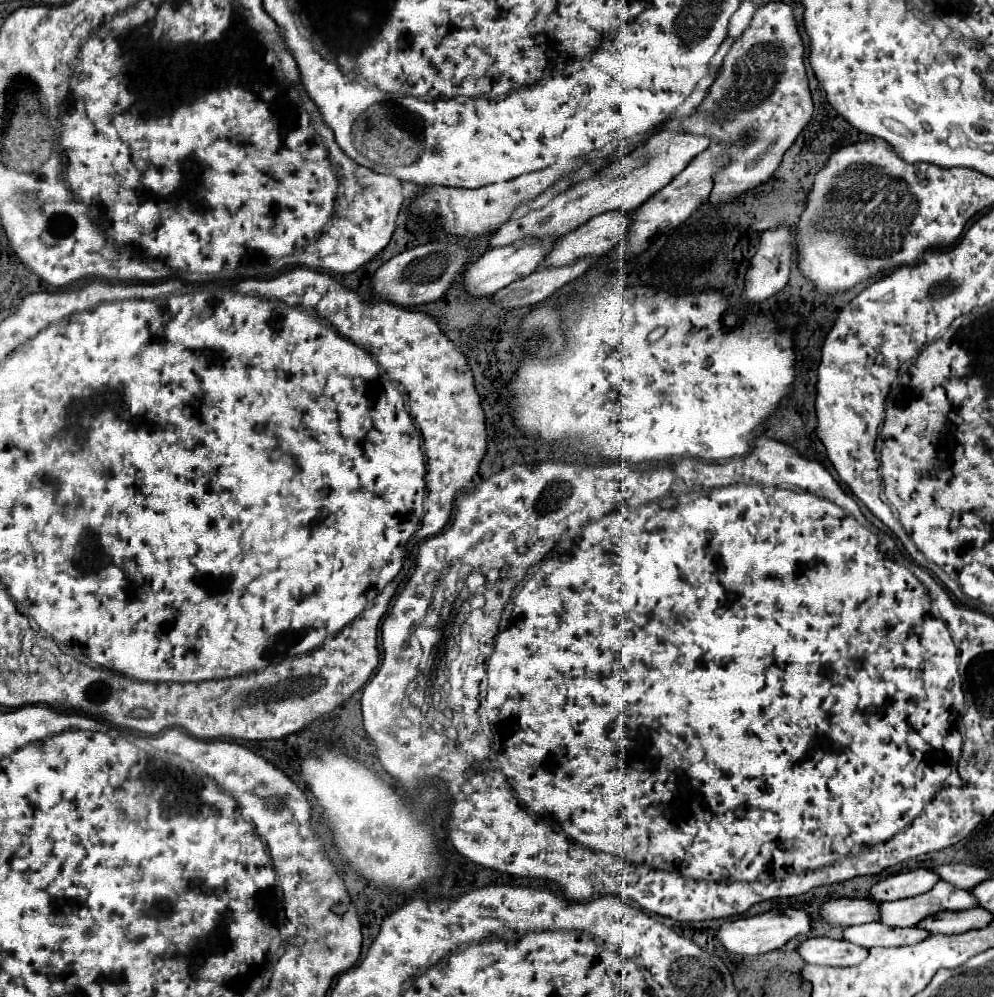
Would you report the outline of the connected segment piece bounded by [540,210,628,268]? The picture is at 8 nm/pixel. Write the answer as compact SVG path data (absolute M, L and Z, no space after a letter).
M614 210L614 212L604 212L604 214L600 214L600 216L594 216L594 218L590 218L586 224L582 224L580 228L576 228L574 232L568 232L568 234L564 234L562 238L558 238L558 240L552 244L548 256L542 260L540 268L566 266L566 264L572 264L572 262L576 262L576 260L580 260L580 258L586 258L586 256L590 256L590 258L600 258L600 256L604 256L606 252L610 252L614 246L618 246L620 240L624 240L624 236L626 236L626 226L628 226L628 216L622 214L622 212L616 212L616 210Z

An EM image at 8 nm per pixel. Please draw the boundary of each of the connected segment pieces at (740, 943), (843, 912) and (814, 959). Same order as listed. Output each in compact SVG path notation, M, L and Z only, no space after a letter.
M772 910L766 914L758 914L758 916L748 916L748 918L738 918L734 922L724 922L718 932L716 938L720 940L720 944L732 952L732 954L742 954L742 956L758 956L770 950L776 950L780 946L784 946L788 940L792 940L798 934L808 934L810 932L810 918L806 912L802 910Z
M836 898L828 900L820 906L820 920L836 926L854 926L854 924L866 924L876 922L876 904L862 898Z
M814 936L796 946L796 952L806 964L820 966L854 966L866 956L866 948L850 944L846 940L832 940L826 936Z

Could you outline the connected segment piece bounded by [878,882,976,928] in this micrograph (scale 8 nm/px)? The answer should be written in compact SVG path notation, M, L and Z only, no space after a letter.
M940 882L932 890L924 892L922 896L912 896L896 902L884 902L878 906L878 914L882 924L886 926L914 926L926 916L932 916L940 910L966 910L974 908L976 900L968 896L966 890L952 888L952 884Z

